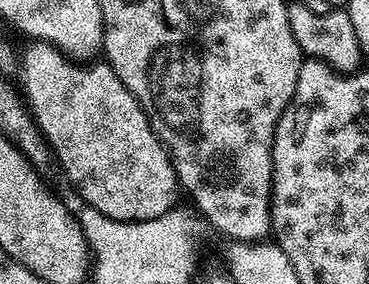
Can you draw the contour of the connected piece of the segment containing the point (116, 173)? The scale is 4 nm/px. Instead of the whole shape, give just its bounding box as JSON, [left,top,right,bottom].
[22,41,178,222]

